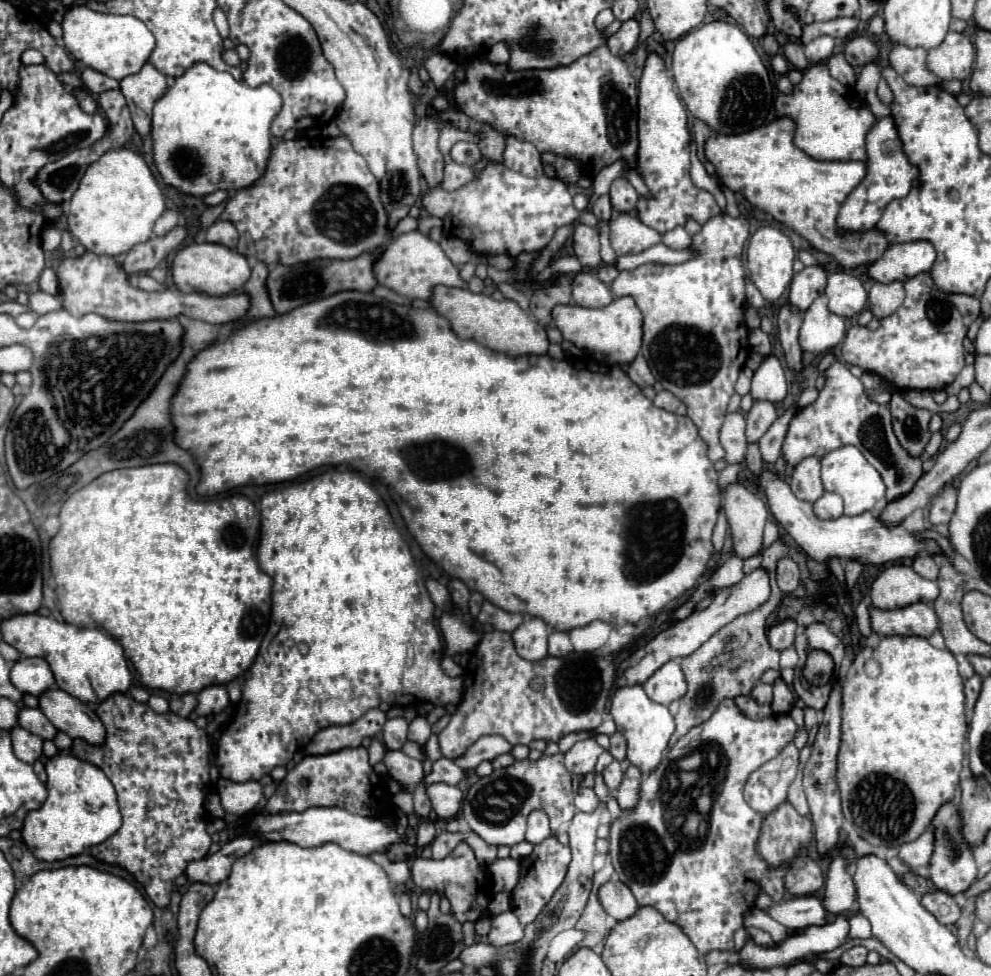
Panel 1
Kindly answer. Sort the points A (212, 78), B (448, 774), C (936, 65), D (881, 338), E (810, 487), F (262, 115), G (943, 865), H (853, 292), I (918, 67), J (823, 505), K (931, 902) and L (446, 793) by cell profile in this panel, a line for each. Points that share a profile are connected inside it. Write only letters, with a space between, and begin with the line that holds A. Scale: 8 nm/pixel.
A F
B
C
D
E
G
H
I
J
K
L

